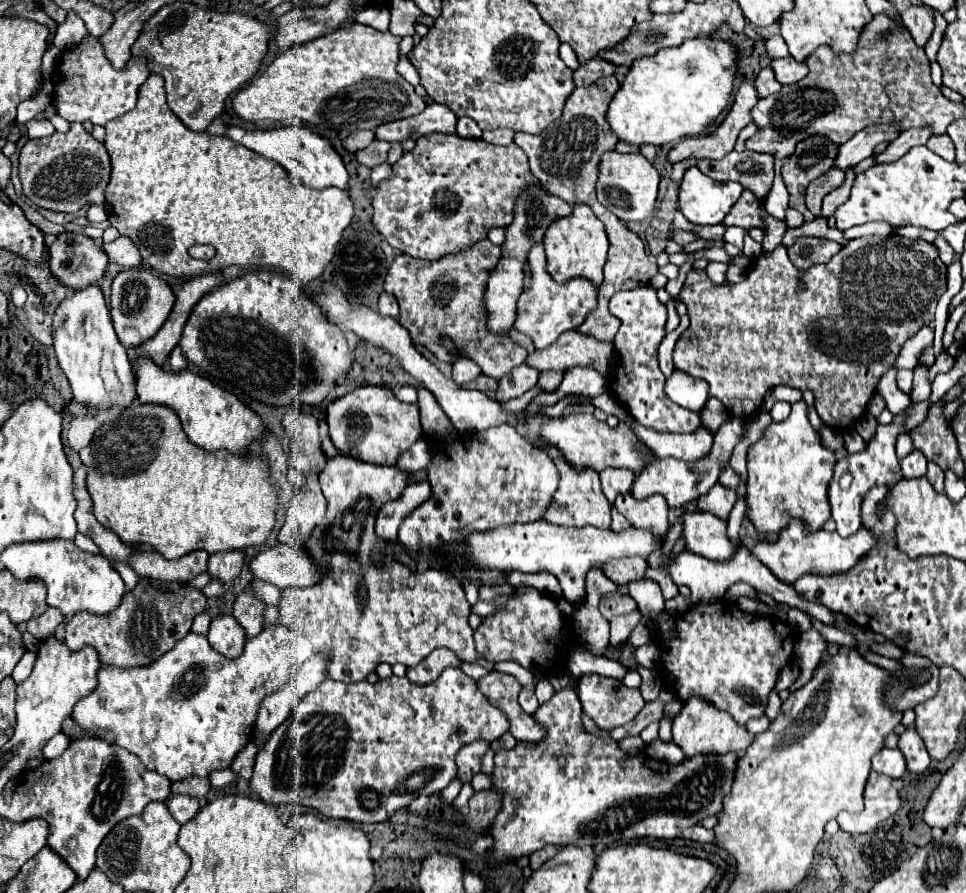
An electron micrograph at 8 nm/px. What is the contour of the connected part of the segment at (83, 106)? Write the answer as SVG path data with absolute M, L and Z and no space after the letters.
M87 37L79 45L75 45L69 53L61 55L61 61L53 73L55 95L53 105L59 115L71 123L91 121L93 125L105 125L107 121L127 113L137 103L137 91L141 83L149 77L149 69L145 59L131 59L125 69L117 71L105 59L103 47L97 37Z

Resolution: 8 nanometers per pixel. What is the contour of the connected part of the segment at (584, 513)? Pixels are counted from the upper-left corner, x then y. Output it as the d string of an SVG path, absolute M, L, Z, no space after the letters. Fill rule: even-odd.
M543 447L549 457L553 457L559 473L561 473L561 481L559 481L559 489L555 491L553 503L549 507L549 511L545 513L545 519L553 525L563 525L563 527L585 527L585 525L593 525L599 529L609 529L611 527L611 505L605 499L605 495L601 493L601 483L599 483L599 475L595 471L573 471L573 467L567 467L567 463L561 459L561 453L553 447Z

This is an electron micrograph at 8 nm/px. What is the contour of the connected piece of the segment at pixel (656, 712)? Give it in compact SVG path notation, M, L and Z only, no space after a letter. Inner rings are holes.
M661 689L659 699L647 703L647 705L641 709L641 713L637 715L637 719L633 719L633 723L627 723L627 725L621 725L621 727L615 727L615 729L609 729L611 739L613 739L613 741L621 741L621 739L625 739L625 737L639 735L639 733L641 733L651 721L659 721L667 699L677 699L677 697L675 697L673 691L669 691L669 689Z

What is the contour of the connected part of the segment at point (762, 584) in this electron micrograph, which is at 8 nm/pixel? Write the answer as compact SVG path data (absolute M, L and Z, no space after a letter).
M743 545L739 547L737 555L731 557L727 563L709 563L709 559L701 559L699 555L689 555L689 551L681 551L681 555L679 555L675 561L669 561L669 559L667 559L667 563L661 565L661 547L659 547L647 561L649 561L649 565L651 565L653 569L661 569L661 567L667 569L677 585L687 585L687 587L691 589L691 603L695 603L695 605L721 601L729 585L733 585L733 583L737 583L737 581L745 581L745 583L749 583L751 587L755 587L755 589L759 589L759 591L771 595L777 603L783 603L783 605L801 609L803 613L811 615L813 619L821 621L823 625L835 627L835 613L833 613L833 611L829 611L829 609L827 609L825 605L821 605L821 603L807 601L807 599L801 597L791 585L781 583L779 579L773 579L773 575L769 575L769 569L767 569L747 547L743 547Z

